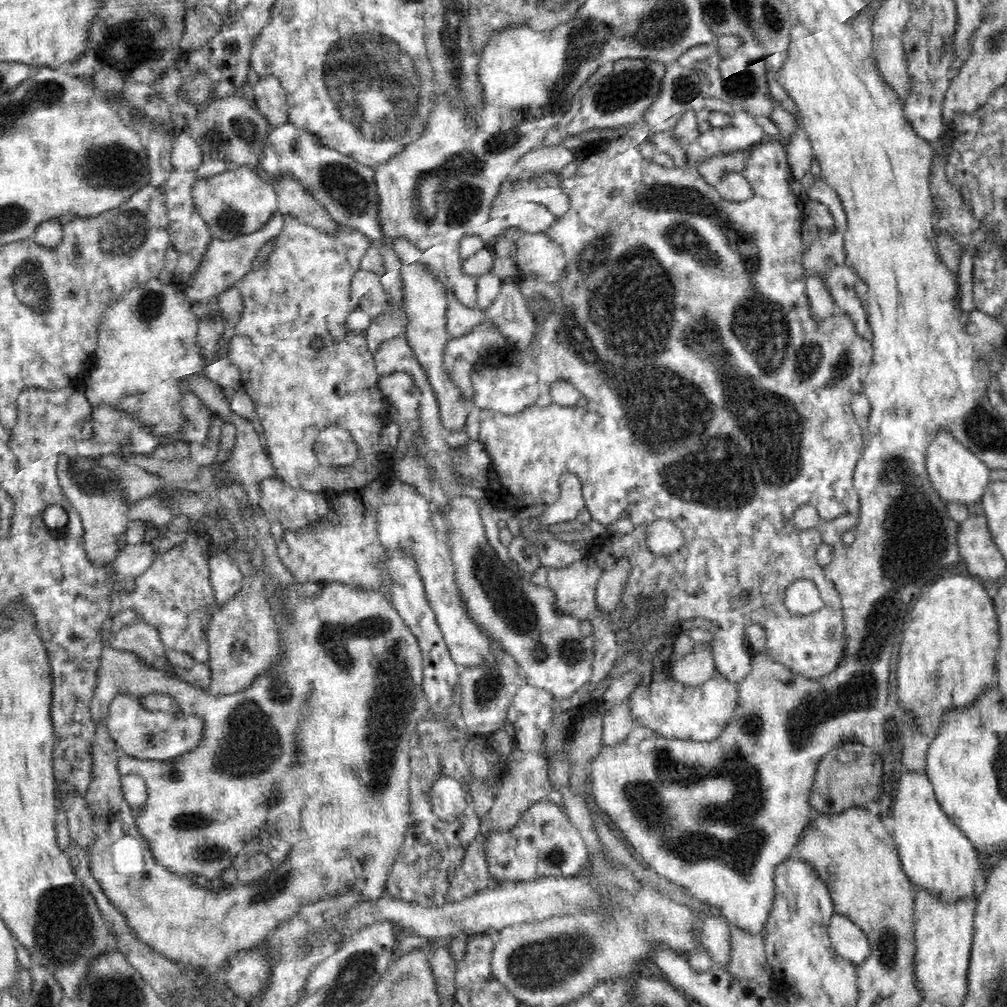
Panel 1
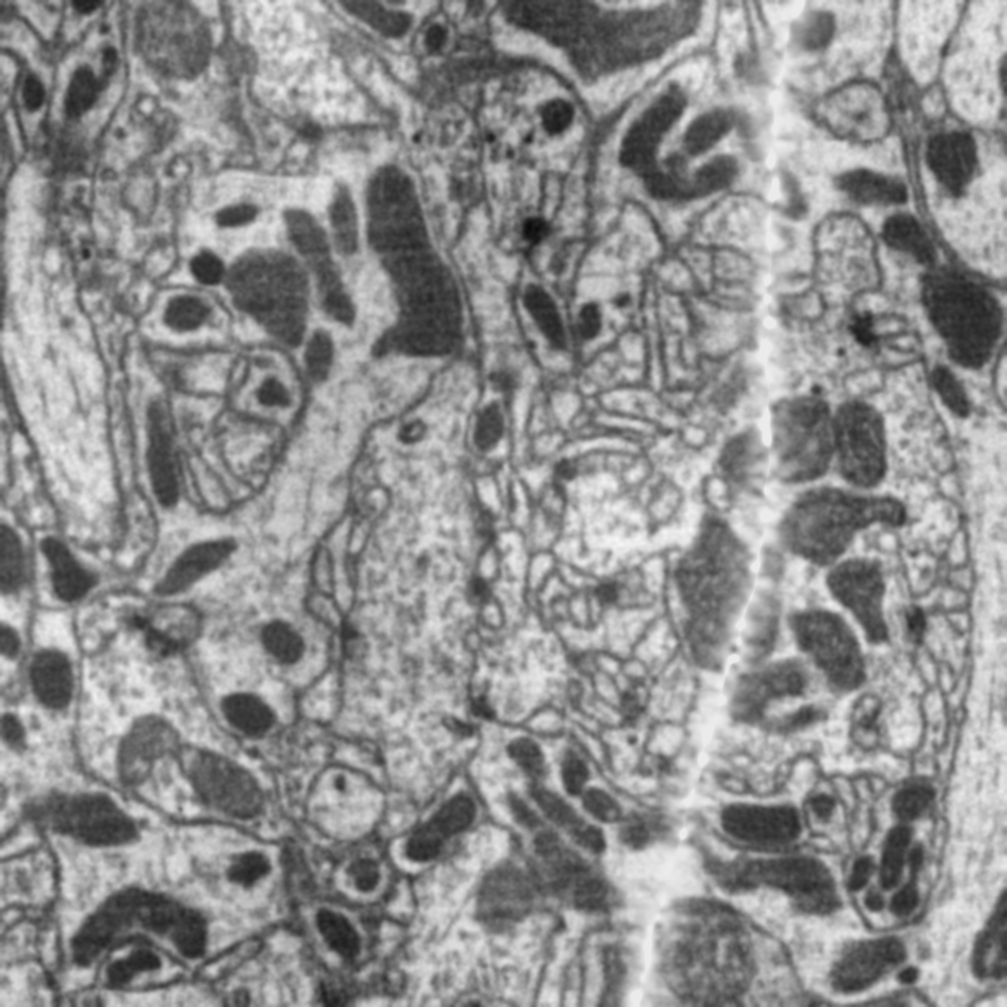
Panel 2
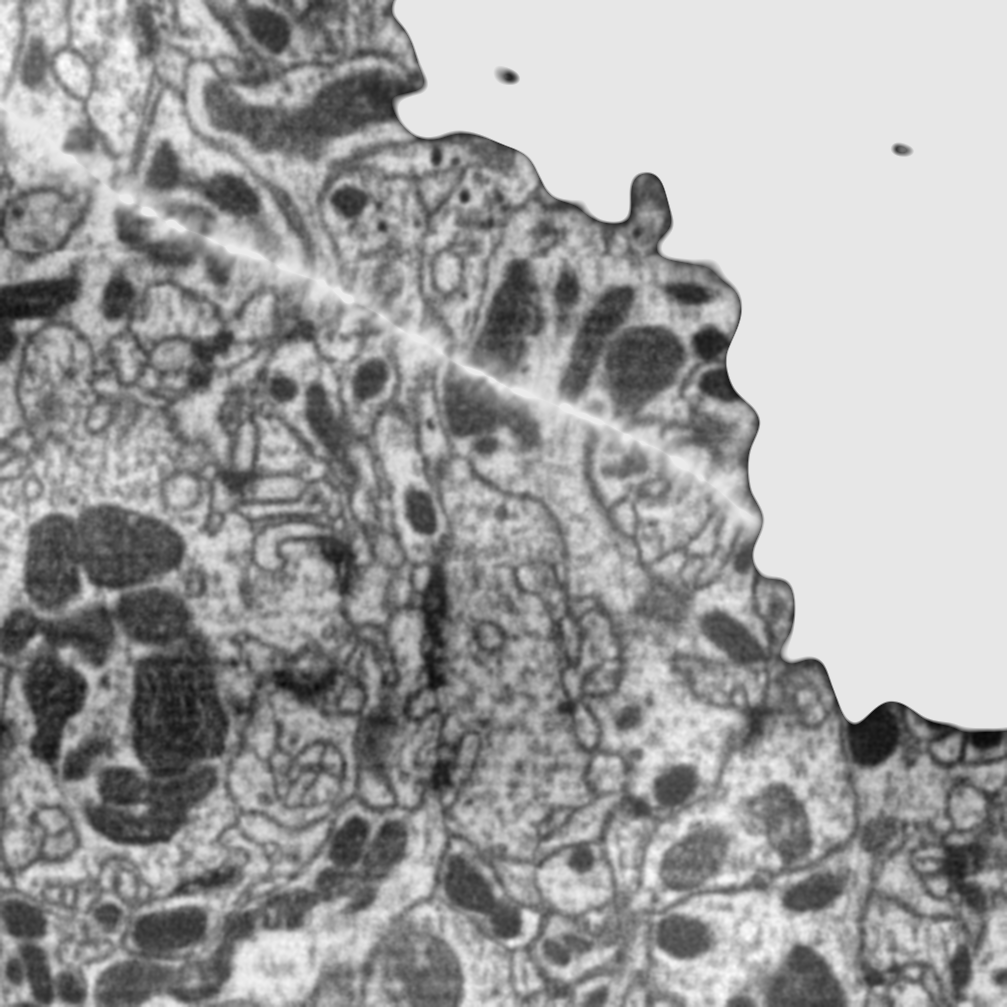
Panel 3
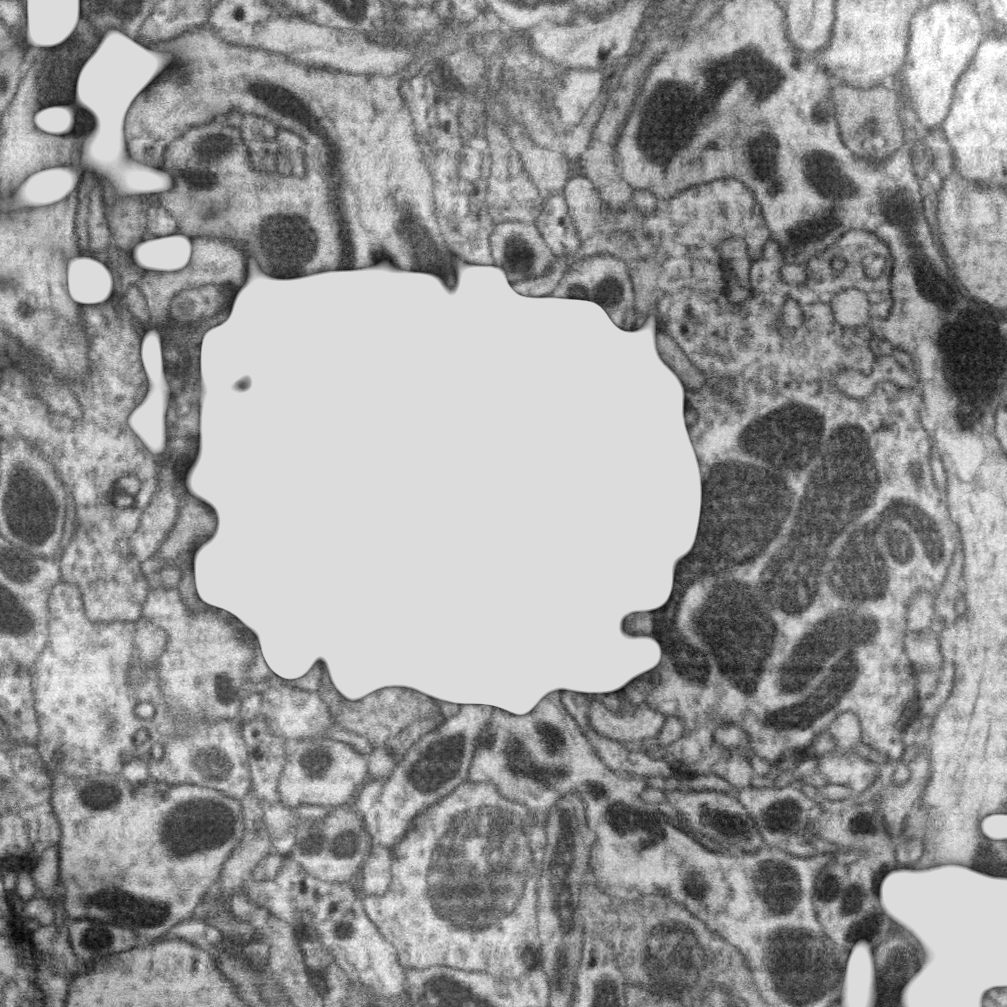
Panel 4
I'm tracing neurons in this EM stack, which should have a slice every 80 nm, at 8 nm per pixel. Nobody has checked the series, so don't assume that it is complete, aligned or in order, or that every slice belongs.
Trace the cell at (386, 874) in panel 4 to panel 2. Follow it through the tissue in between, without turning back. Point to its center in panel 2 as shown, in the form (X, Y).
(400, 907)

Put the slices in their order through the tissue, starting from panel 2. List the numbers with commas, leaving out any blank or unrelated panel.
2, 3, 1, 4

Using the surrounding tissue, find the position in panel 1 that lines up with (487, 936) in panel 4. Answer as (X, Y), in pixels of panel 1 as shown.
(372, 19)

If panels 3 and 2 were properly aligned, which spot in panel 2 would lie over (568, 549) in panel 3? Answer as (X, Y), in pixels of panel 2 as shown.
(342, 473)

